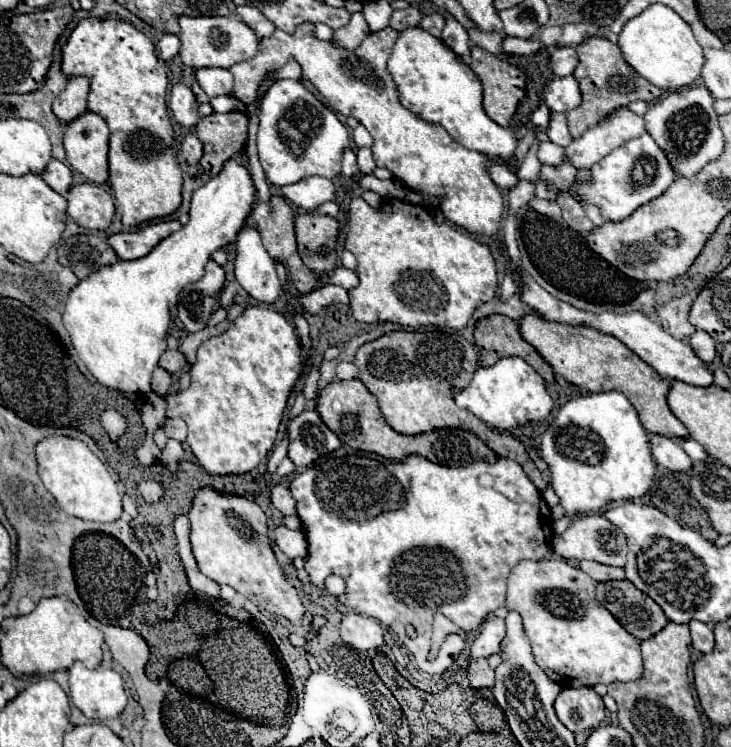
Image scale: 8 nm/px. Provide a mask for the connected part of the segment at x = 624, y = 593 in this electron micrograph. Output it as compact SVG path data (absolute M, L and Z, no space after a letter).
M630 581L598 583L596 601L602 603L636 639L648 639L668 623L660 605L636 589Z

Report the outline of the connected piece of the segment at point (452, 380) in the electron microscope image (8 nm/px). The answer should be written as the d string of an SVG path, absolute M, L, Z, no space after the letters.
M392 331L382 335L376 341L362 345L356 351L354 365L360 369L360 381L368 387L368 391L378 399L380 411L386 423L404 435L430 433L440 427L462 427L478 435L498 457L508 457L522 465L532 483L544 491L546 483L536 469L534 461L528 457L524 443L520 443L512 435L504 435L496 429L490 429L484 421L472 415L466 409L458 411L454 403L452 391L462 389L470 383L472 373L478 367L476 347L466 341L462 335L450 331L426 331L426 333L408 333L408 331Z

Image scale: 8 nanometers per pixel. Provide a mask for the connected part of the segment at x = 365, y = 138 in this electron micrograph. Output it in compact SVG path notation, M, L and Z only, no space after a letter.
M358 125L358 127L354 129L352 137L354 137L354 141L356 141L358 147L372 147L372 141L374 141L374 139L372 139L372 135L366 131L364 125Z

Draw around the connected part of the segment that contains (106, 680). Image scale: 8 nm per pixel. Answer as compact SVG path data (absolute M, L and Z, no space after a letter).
M80 661L70 667L70 697L90 719L118 717L126 707L124 679L114 669L86 669Z

